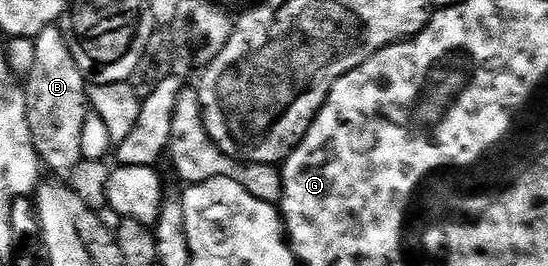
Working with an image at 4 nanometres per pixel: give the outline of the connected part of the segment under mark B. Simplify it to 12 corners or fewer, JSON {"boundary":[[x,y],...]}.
{"boundary":[[56,24],[34,39],[24,86],[43,169],[67,179],[89,87]]}

